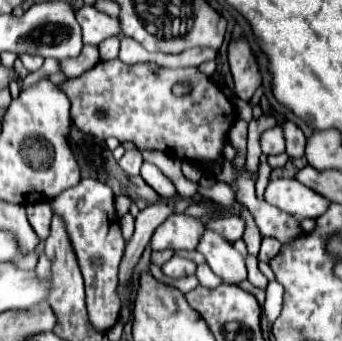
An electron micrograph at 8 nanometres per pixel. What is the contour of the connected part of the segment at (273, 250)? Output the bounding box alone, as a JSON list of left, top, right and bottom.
[258,237,282,262]

